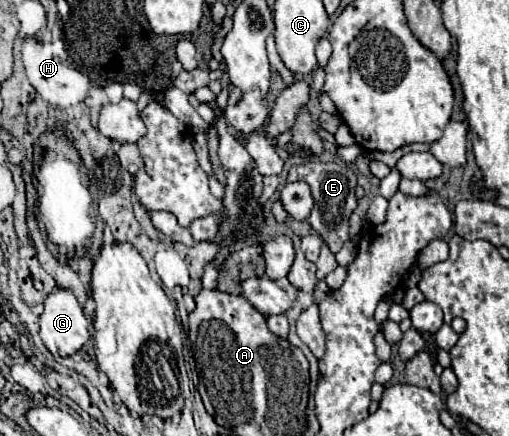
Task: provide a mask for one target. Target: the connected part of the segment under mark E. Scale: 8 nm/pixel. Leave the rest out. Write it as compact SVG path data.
M311 161L311 163L291 167L287 181L305 181L311 187L315 205L309 215L309 223L317 231L317 235L327 243L331 253L337 253L343 247L343 243L349 239L349 217L351 217L353 209L357 209L357 197L355 197L357 175L355 175L355 171L345 163Z

